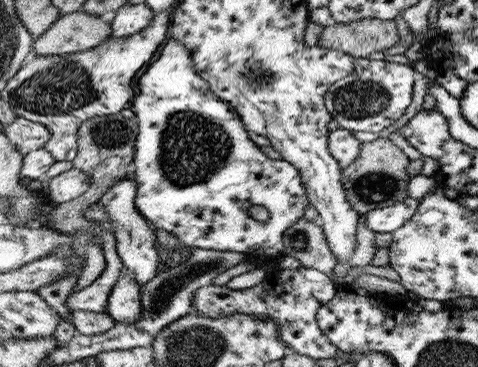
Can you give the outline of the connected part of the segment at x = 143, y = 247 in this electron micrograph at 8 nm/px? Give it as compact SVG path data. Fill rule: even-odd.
M126 177L122 183L115 185L102 198L102 202L108 207L112 220L117 224L117 238L119 240L119 253L125 266L129 268L136 280L146 287L149 282L155 280L160 272L160 249L157 245L159 234L156 227L141 213L137 205L138 190L140 185L134 177Z

